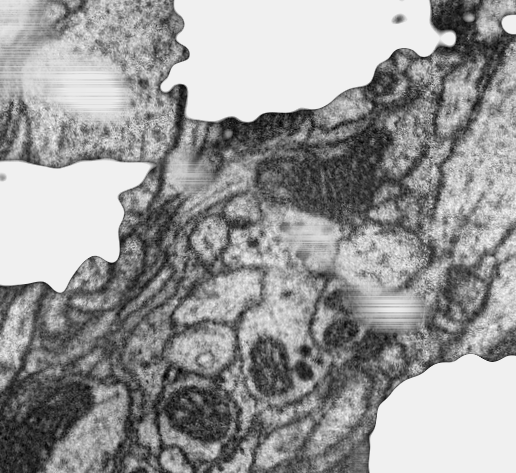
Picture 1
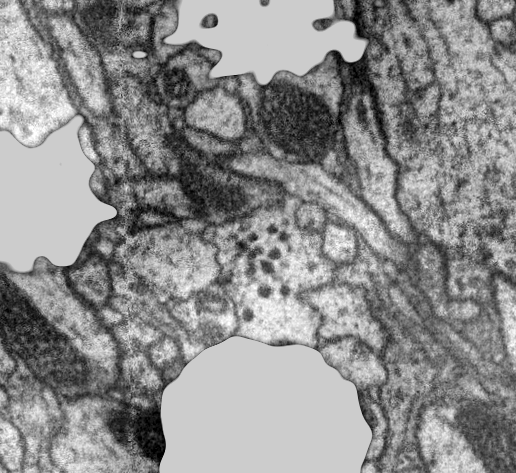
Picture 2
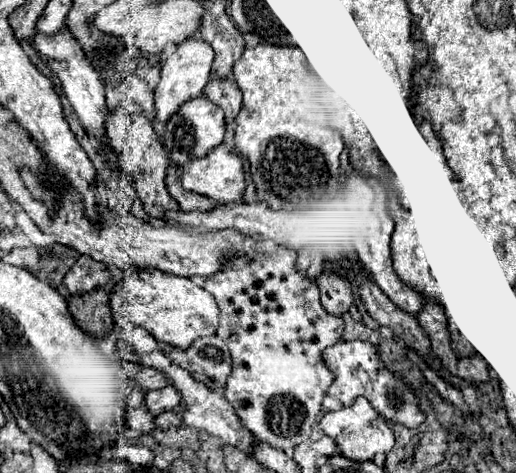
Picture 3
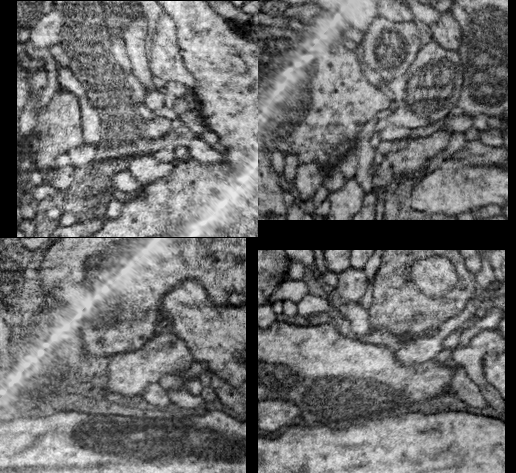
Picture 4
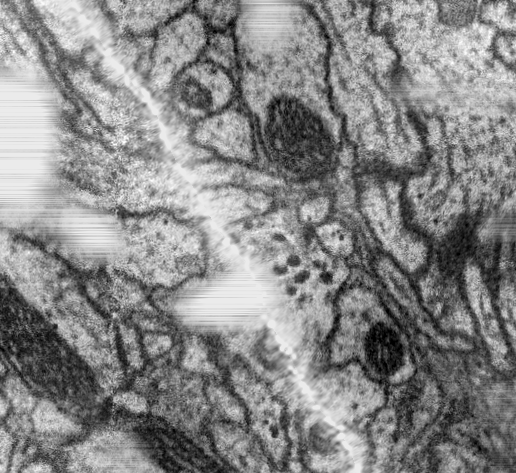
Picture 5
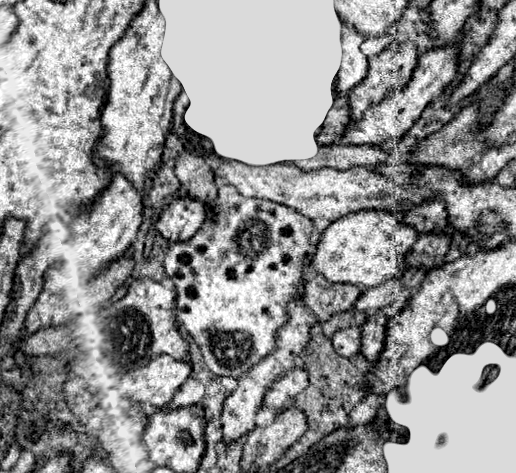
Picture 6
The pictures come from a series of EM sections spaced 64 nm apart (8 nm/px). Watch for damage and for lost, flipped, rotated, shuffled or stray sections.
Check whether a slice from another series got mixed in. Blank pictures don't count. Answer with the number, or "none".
4

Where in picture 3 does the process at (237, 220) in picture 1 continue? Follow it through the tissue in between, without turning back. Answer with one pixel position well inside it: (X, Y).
(309, 262)

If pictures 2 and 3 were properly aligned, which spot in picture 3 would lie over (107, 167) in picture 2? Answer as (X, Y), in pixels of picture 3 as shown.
(110, 213)

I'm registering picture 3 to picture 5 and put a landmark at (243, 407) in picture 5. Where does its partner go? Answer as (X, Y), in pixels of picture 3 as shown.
(262, 463)

